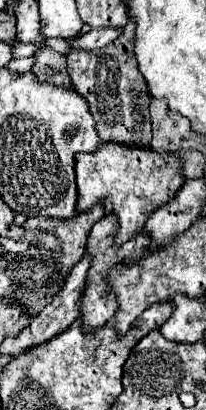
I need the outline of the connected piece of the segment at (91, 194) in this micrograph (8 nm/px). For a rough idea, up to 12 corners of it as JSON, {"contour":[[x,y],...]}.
{"contour":[[115,141],[75,155],[77,213],[107,199],[115,243],[185,183],[179,153]]}

